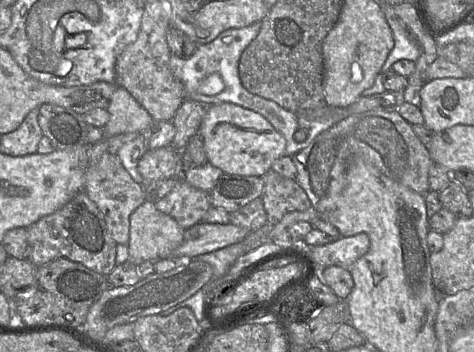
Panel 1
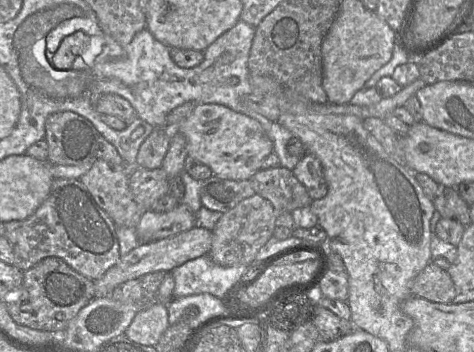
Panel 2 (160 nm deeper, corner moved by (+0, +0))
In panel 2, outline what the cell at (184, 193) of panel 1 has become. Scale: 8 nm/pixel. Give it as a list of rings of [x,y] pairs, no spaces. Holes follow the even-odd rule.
[[[179,204],[169,212],[158,213],[149,209],[140,217],[136,234],[140,243],[157,241],[195,227],[196,214],[187,205]]]

